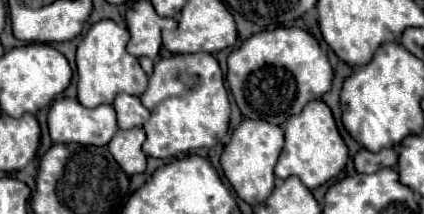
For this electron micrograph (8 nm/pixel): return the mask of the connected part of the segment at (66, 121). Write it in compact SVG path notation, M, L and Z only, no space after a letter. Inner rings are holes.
M59 98L59 100L55 100L53 106L51 106L51 110L49 110L47 120L49 120L51 140L55 144L59 144L59 142L63 142L63 144L77 142L77 144L85 144L85 146L107 146L107 142L119 130L113 106L101 104L97 108L85 108L75 98Z

